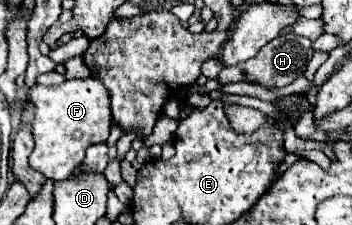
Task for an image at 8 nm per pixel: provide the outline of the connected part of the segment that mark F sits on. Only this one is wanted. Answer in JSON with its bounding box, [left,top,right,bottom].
[28,78,110,178]

